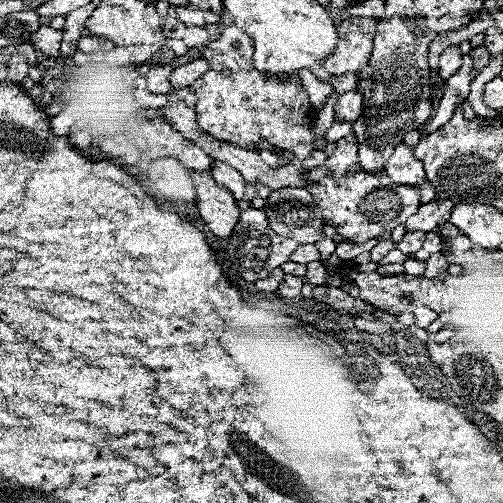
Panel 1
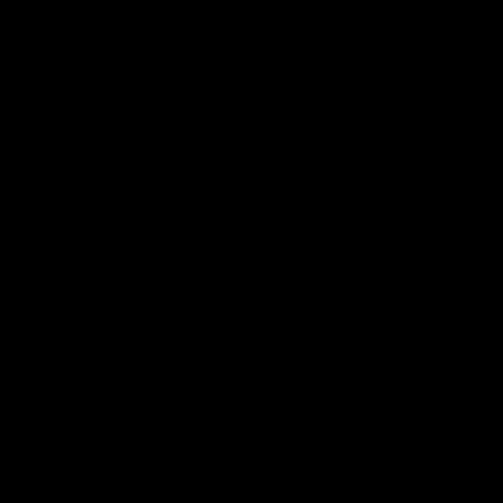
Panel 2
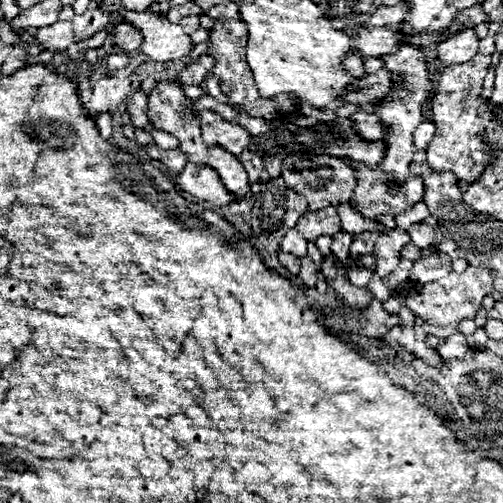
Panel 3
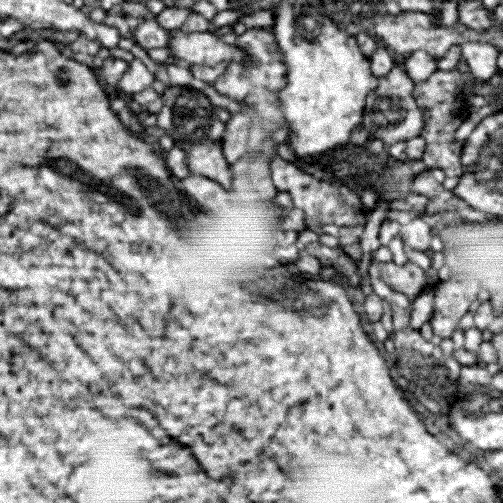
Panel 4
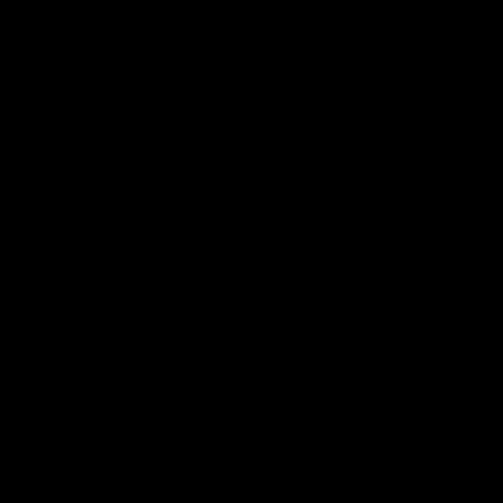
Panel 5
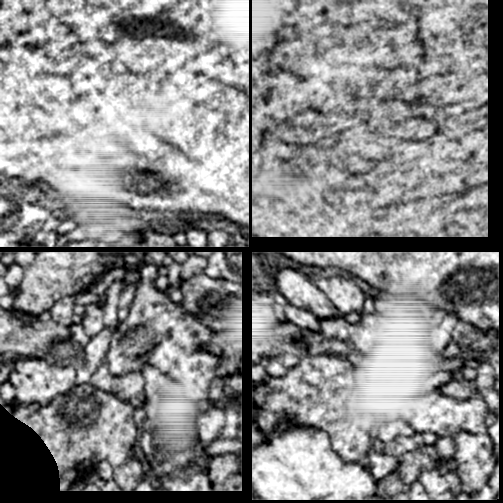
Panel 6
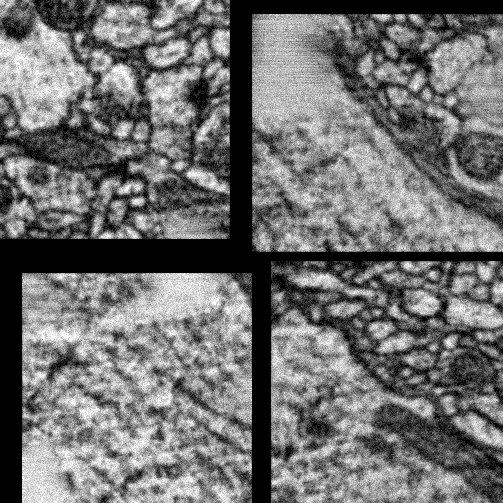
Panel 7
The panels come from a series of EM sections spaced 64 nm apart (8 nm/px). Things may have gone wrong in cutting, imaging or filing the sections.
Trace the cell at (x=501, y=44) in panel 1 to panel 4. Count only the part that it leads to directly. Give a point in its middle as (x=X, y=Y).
(x=482, y=58)

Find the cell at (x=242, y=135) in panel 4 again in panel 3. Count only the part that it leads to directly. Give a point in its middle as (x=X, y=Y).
(x=215, y=131)

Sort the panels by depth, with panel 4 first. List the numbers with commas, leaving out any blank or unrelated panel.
4, 7, 3, 6, 1

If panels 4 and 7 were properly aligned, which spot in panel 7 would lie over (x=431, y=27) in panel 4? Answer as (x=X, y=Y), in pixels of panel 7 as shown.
(x=166, y=18)

